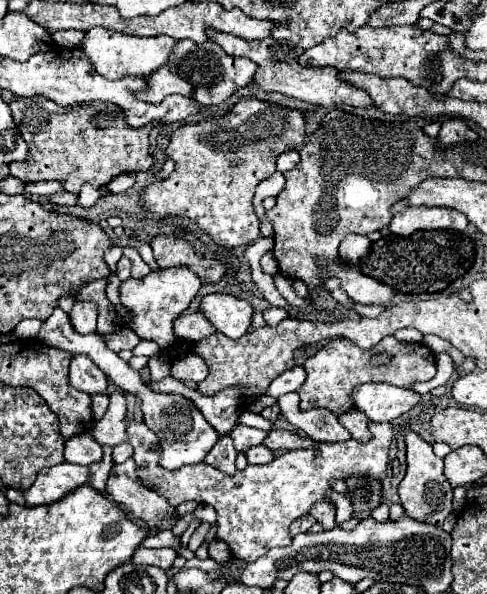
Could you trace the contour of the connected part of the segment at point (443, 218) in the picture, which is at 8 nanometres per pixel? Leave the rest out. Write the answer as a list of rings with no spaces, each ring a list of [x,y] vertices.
[[[406,208],[396,214],[390,222],[392,234],[410,236],[416,230],[456,230],[464,232],[468,226],[468,218],[452,208]]]

